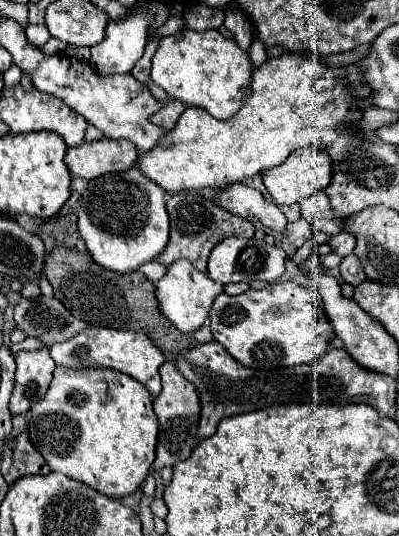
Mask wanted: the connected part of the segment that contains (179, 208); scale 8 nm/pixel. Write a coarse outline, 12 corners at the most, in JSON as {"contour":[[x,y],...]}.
{"contour":[[207,190],[167,200],[171,238],[163,266],[189,260],[207,272],[229,236],[251,238],[249,220],[215,206]]}

